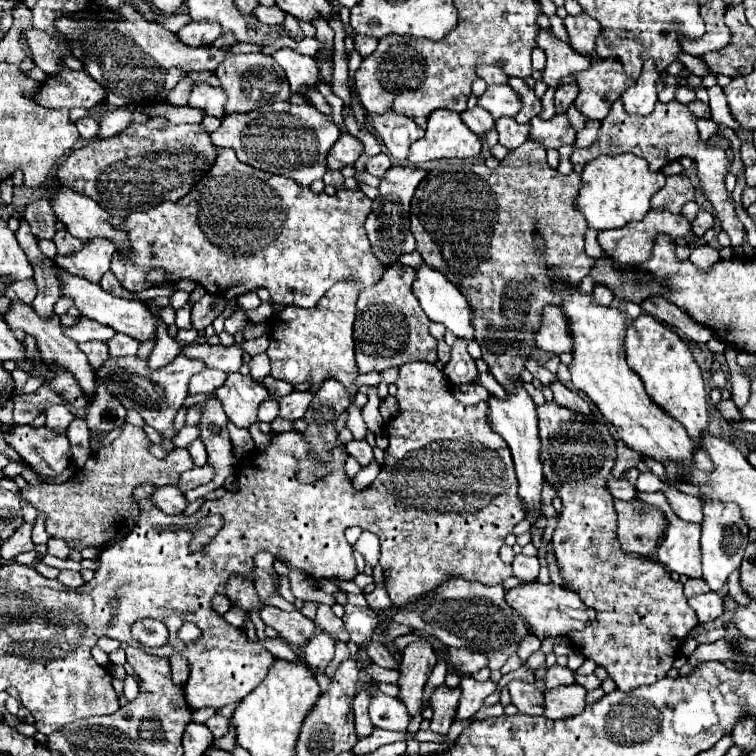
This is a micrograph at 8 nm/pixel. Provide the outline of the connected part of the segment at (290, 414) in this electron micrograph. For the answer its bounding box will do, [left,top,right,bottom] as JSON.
[278,390,314,422]

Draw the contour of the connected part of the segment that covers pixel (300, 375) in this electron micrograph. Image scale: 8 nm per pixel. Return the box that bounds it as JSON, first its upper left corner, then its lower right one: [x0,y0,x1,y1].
[266,280,362,388]

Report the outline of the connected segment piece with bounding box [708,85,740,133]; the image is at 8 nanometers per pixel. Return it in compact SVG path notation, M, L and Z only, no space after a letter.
M714 85L712 88L708 88L708 94L710 94L711 120L724 124L739 133L740 127L730 113L723 89L719 85Z

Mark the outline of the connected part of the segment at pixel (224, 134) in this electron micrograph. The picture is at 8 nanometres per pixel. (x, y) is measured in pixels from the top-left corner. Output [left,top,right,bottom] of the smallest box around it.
[210,102,338,186]

